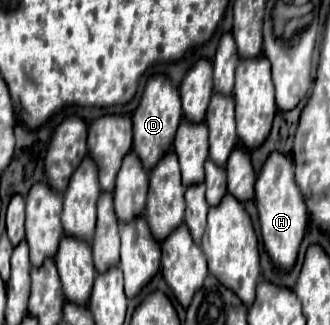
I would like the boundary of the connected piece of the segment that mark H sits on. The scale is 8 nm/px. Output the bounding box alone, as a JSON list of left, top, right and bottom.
[255,152,309,270]

